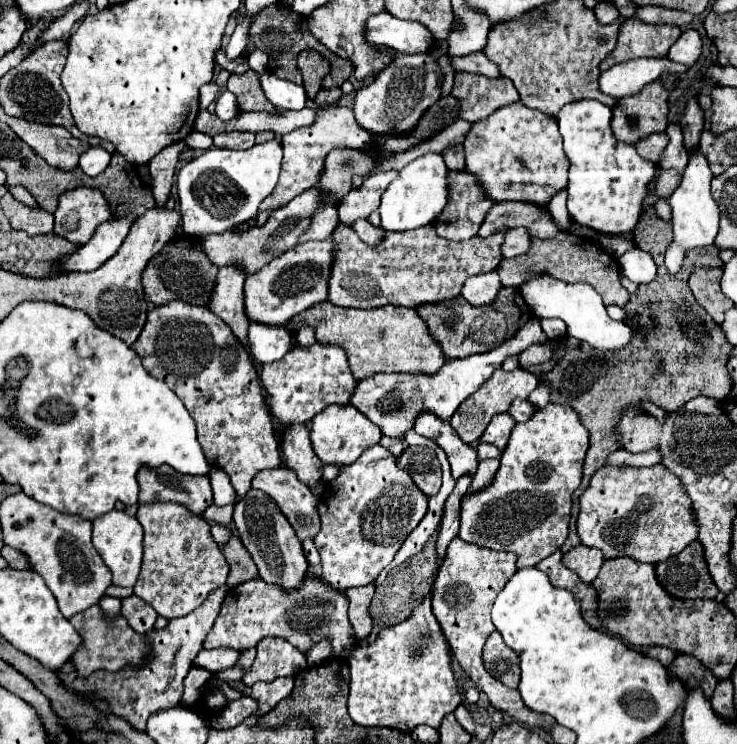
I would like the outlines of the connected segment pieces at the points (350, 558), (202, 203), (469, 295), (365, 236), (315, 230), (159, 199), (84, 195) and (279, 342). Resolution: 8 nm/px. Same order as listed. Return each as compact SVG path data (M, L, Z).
M382 445L368 447L356 463L340 467L336 479L326 483L326 491L318 503L322 529L314 537L314 543L322 557L324 581L340 591L372 583L380 575L380 571L394 559L394 553L402 547L410 531L420 523L426 509L428 497L414 485L410 475L396 465L396 457L390 455Z
M276 139L255 144L247 150L211 147L191 160L186 165L186 181L182 181L182 171L178 173L178 197L180 215L184 217L184 233L196 237L224 233L238 229L250 219L256 219L260 203L278 183L280 161L282 145Z
M496 271L484 273L484 275L472 275L462 287L462 295L472 305L488 305L498 297L498 291L502 289L500 277Z
M358 219L352 225L352 229L356 231L356 235L362 241L368 241L368 245L376 245L376 241L380 241L380 237L384 237L384 233L386 233L382 227L376 227L370 221L366 221L366 219Z
M324 205L318 213L312 215L312 225L310 225L310 231L300 239L300 241L310 241L310 239L326 239L338 225L338 213L336 213L336 207L334 205Z
M178 141L174 145L168 145L168 149L162 149L150 163L150 175L152 175L152 193L158 205L164 205L168 199L168 193L172 189L172 181L174 181L174 173L176 173L176 163L178 163L178 155L180 151L186 149L184 141Z
M78 187L62 193L58 209L54 213L54 233L68 239L70 243L84 245L88 239L92 239L98 225L108 221L108 217L110 209L104 195L98 189Z
M250 323L248 343L254 359L262 365L280 361L296 345L294 333L288 333L282 327L276 329L270 325L256 325L256 323Z

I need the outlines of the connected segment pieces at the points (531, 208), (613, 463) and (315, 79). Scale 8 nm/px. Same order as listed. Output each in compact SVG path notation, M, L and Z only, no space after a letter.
M500 201L500 205L494 205L486 215L478 235L488 237L502 227L526 227L530 235L540 239L552 239L558 233L564 233L556 221L552 221L552 215L546 207L524 201Z
M618 449L612 455L608 455L608 467L652 467L660 463L658 451L646 451L646 453L628 453L626 449Z
M302 51L298 55L298 69L302 71L308 99L314 99L316 93L322 89L322 79L330 71L328 61L324 61L318 51Z

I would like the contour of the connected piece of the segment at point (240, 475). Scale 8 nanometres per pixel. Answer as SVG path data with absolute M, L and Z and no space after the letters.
M184 301L154 307L132 349L140 355L144 369L152 377L162 379L182 399L196 421L206 461L228 473L238 499L250 489L256 473L282 467L278 441L250 355L236 341L230 327L210 309Z

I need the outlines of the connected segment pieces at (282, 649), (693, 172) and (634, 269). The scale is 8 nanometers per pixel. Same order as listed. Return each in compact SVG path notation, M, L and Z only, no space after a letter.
M266 637L256 647L258 655L254 659L252 669L242 677L246 685L254 685L258 681L274 681L282 675L296 675L306 667L304 653L292 647L288 641Z
M697 147L688 157L688 165L686 165L680 187L668 199L672 207L672 225L674 225L672 245L666 249L666 255L664 255L668 273L680 271L680 265L684 263L684 257L688 255L690 249L706 247L714 243L714 237L718 233L718 205L710 195L712 177L714 175L708 167L708 159L700 153L700 147Z
M638 247L628 249L618 261L620 261L622 273L636 285L650 283L656 277L656 263L652 261L652 255Z

